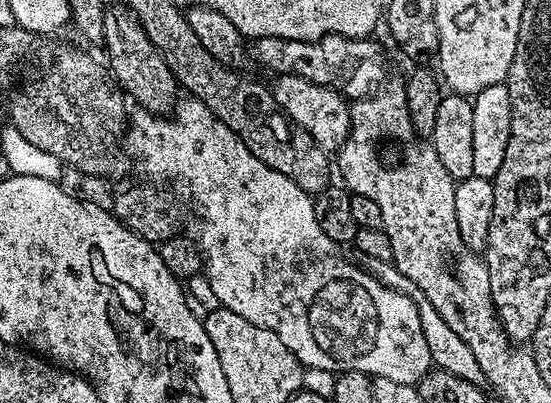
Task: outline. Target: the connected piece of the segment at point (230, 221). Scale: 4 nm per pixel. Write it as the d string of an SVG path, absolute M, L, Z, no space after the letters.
M189 96L183 97L183 99L183 102L181 99L175 105L169 116L150 114L141 108L135 109L135 114L133 111L128 118L128 129L124 134L124 150L131 159L138 158L144 173L151 174L154 178L171 178L174 182L182 181L183 188L190 193L190 198L194 201L194 210L198 213L199 220L202 221L198 226L196 245L202 251L204 275L216 294L219 307L236 312L236 316L244 316L244 320L251 321L257 327L268 328L268 332L276 332L276 336L280 336L280 340L284 340L284 348L288 348L288 352L292 352L292 356L296 356L296 360L302 363L303 367L322 368L333 372L355 370L369 374L373 379L387 378L396 380L396 384L408 384L409 386L421 382L430 373L432 363L416 304L408 296L386 287L380 280L372 277L368 271L351 261L349 257L346 259L334 254L340 250L339 243L328 240L328 236L324 236L320 224L316 224L314 198L304 193L295 182L288 180L288 176L284 176L280 172L268 168L268 164L256 160L256 156L252 156L252 152L248 152L248 148L239 140L236 132L232 132L232 128L228 128L228 124L219 120L200 100Z

